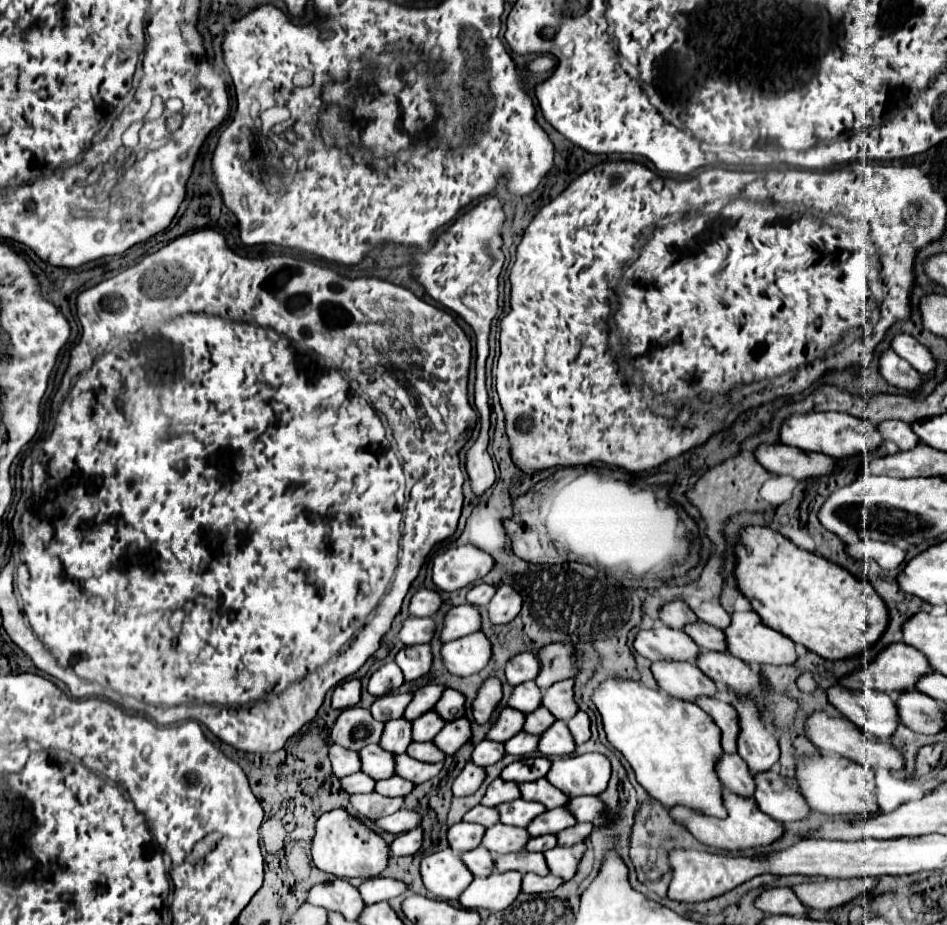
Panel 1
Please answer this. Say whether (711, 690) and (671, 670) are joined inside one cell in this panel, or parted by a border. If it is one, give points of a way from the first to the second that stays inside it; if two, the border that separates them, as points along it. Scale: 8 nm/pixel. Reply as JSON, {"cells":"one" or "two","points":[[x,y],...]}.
{"cells":"one","points":[[706,690]]}

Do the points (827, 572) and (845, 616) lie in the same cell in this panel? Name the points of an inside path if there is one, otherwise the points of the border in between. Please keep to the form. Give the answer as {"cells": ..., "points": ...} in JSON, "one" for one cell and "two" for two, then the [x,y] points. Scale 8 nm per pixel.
{"cells":"one","points":[[832,605]]}

